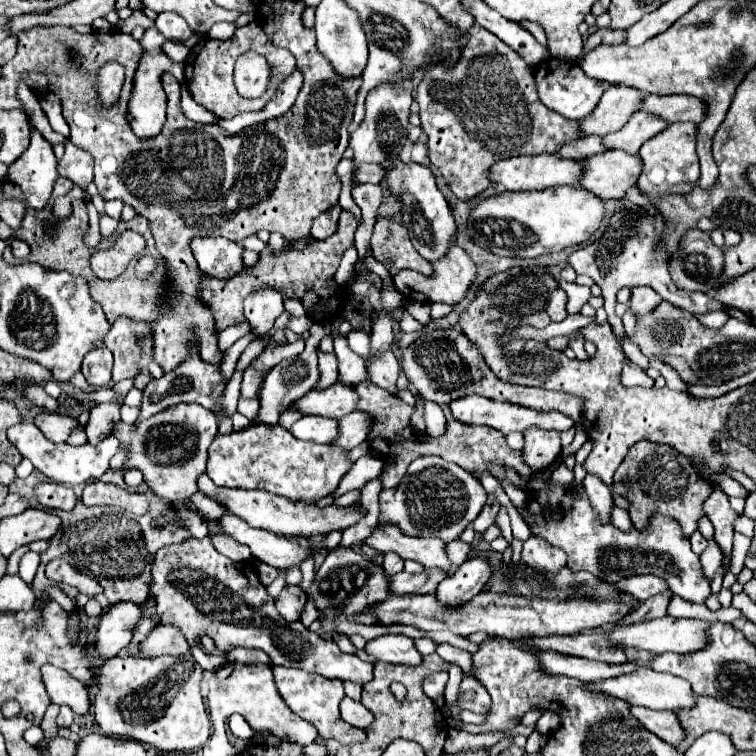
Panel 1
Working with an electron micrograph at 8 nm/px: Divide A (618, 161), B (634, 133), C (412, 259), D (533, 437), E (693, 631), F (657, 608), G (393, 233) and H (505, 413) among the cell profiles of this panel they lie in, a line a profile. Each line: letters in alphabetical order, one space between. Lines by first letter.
A
B
C G
D
E
F
H

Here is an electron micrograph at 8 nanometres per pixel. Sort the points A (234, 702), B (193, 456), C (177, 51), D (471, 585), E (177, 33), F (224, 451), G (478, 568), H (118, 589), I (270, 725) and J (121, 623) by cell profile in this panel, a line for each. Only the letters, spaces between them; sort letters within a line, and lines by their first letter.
A I
B
C
D G
E
F
H
J

